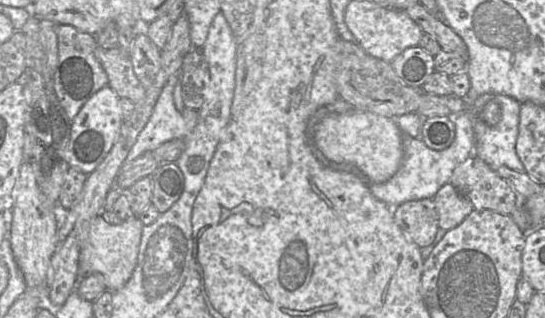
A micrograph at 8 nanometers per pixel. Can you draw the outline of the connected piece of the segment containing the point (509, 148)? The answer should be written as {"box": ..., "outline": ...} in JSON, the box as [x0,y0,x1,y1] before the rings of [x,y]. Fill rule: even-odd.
{"box":[475,94,525,172],"outline":[[[496,94],[492,100],[499,103],[501,118],[495,126],[488,126],[481,119],[476,118],[475,156],[485,161],[493,170],[504,166],[518,172],[525,172],[516,153],[521,103],[502,94]]]}

